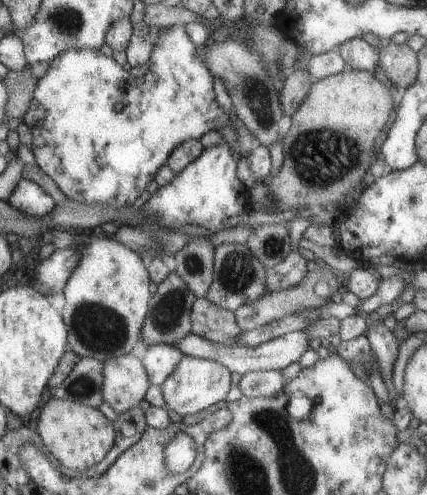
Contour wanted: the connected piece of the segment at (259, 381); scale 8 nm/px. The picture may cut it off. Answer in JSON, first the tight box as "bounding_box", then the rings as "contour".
{"bounding_box":[240,371,287,399],"contour":[[[251,371],[243,375],[240,386],[244,396],[256,399],[277,396],[287,383],[281,371]]]}

